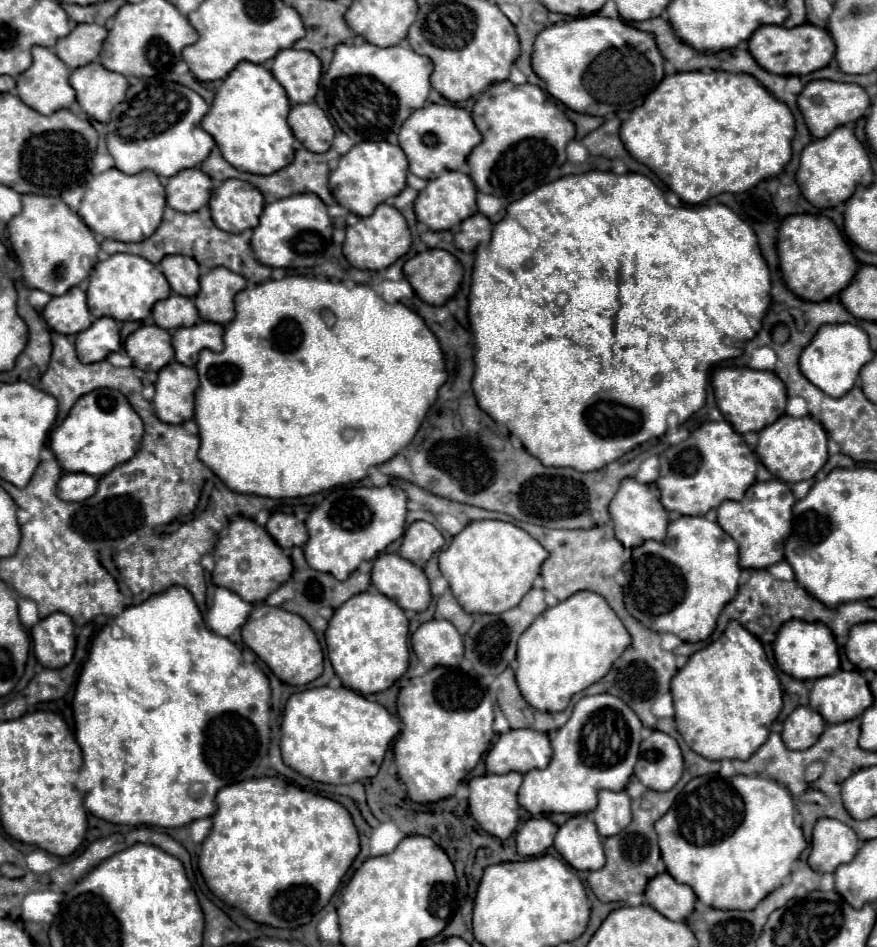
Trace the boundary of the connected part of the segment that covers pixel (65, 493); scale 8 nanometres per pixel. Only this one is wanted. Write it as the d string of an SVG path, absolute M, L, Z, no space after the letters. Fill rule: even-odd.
M64 473L58 483L58 497L62 501L84 501L96 493L96 479L88 473Z

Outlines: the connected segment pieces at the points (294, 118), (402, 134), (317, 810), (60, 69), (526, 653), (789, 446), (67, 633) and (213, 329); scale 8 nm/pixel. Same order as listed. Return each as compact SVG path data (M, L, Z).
M314 103L292 105L288 113L288 125L294 137L314 153L324 153L330 149L334 139L334 127L328 121L326 113Z
M428 103L422 109L410 113L408 121L404 121L404 125L398 131L398 141L406 153L410 173L430 181L444 173L446 169L450 171L460 169L466 163L470 151L482 141L482 137L468 111L454 105Z
M278 777L226 785L216 795L216 807L218 809L212 815L212 831L200 849L198 869L218 899L238 907L252 921L270 927L300 927L310 923L330 901L360 851L354 821L340 803L308 793Z
M32 47L32 67L16 77L16 95L42 115L52 115L58 109L66 109L74 103L76 93L68 83L70 69L56 57L54 49Z
M578 591L566 601L548 607L518 639L516 683L522 697L538 711L564 711L572 695L600 681L630 645L630 633L606 603L594 591Z
M782 415L772 425L764 427L758 433L756 455L766 465L766 469L784 483L796 483L804 479L812 479L828 459L828 437L824 427L814 421L810 415L806 417L790 417Z
M52 613L32 627L30 636L36 659L48 669L60 669L73 659L74 623L64 613Z
M200 321L192 327L176 329L172 335L176 361L194 367L198 361L198 353L202 349L220 351L224 347L222 335L224 335L224 327L220 323L210 323L210 321Z

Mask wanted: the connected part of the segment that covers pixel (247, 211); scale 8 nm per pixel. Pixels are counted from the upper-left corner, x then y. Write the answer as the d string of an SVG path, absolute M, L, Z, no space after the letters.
M228 179L220 187L214 189L208 205L210 205L212 219L218 229L228 231L228 233L242 233L244 229L254 229L258 225L258 217L264 209L264 197L254 185L250 185L246 181Z

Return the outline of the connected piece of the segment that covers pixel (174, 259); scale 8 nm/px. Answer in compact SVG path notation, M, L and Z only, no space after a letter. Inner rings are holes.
M166 255L160 261L160 269L168 279L174 293L184 297L194 297L200 289L200 267L192 257L184 255Z

